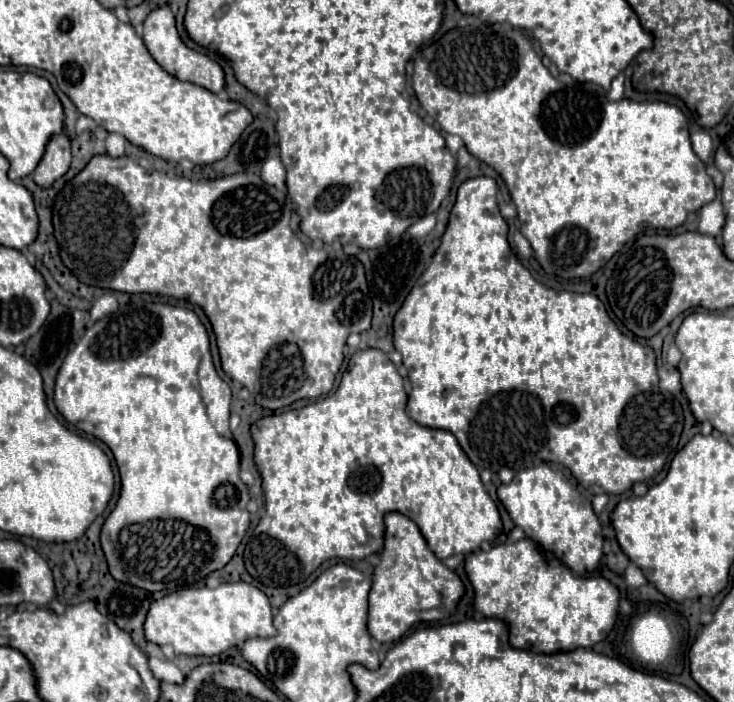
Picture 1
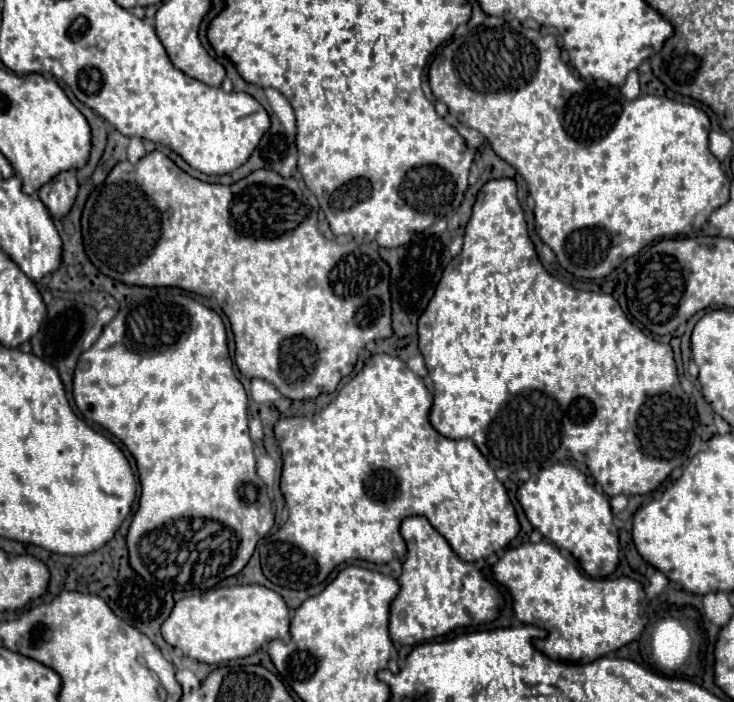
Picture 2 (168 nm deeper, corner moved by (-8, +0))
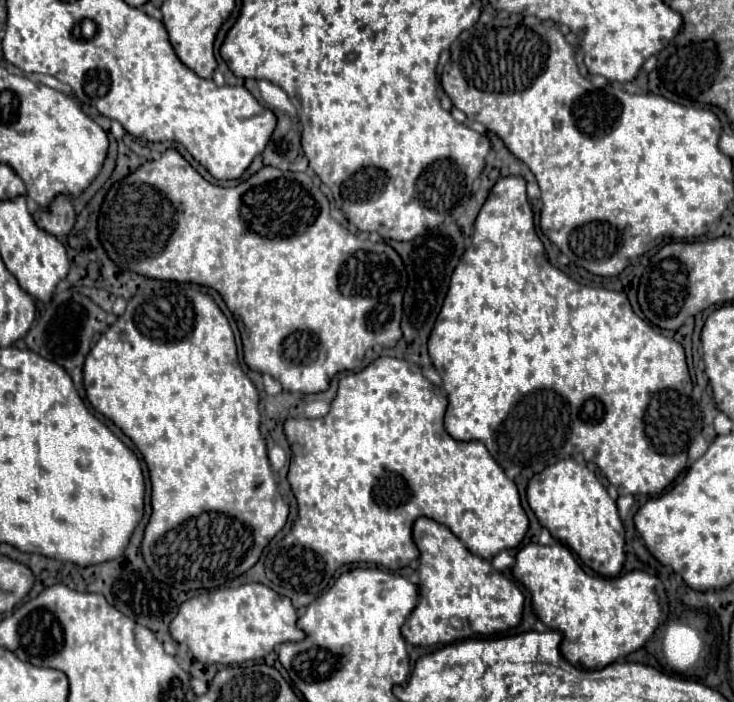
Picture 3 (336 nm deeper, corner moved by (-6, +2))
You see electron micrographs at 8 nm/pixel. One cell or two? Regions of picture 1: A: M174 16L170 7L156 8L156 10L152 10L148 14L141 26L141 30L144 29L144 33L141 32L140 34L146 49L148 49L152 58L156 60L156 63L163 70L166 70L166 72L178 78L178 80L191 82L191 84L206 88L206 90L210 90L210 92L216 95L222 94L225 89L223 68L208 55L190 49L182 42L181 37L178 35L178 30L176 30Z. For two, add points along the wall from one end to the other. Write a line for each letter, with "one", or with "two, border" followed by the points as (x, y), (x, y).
A: one

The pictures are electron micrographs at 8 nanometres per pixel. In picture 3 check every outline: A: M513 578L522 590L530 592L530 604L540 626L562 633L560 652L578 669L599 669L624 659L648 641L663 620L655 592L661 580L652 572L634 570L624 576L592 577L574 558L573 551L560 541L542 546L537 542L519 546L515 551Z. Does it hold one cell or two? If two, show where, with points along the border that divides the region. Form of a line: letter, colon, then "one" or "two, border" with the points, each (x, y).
A: one

